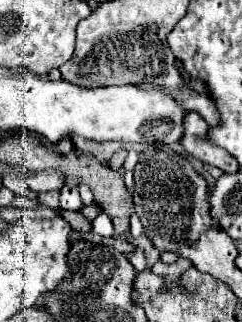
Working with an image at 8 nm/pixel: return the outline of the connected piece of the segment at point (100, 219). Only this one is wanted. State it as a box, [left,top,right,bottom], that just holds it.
[93,213,115,237]

